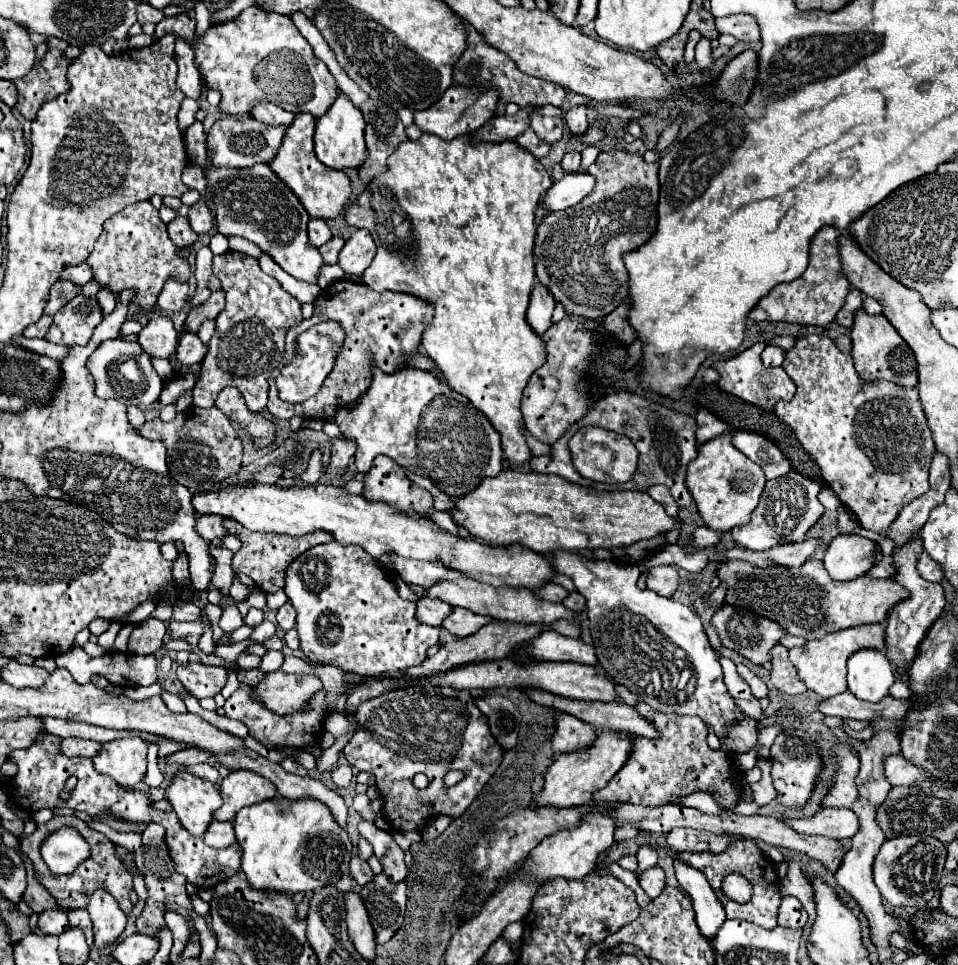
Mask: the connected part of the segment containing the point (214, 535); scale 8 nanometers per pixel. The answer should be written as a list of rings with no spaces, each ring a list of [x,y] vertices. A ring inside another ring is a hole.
[[[198,516],[196,518],[196,532],[208,542],[218,542],[228,534],[222,526],[222,520],[224,520],[222,516]]]

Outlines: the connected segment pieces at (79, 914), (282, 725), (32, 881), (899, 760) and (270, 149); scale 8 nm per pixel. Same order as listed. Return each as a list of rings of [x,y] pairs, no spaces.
[[[68,910],[68,922],[72,928],[80,928],[86,936],[86,944],[92,946],[94,934],[92,934],[92,920],[88,916],[88,910]]]
[[[240,684],[240,688],[226,700],[224,706],[224,714],[228,718],[236,718],[240,722],[244,722],[250,730],[250,734],[264,744],[266,748],[282,748],[282,746],[294,746],[294,748],[306,748],[312,744],[318,744],[322,734],[324,734],[324,716],[330,712],[330,706],[326,702],[326,692],[318,692],[314,694],[312,702],[310,702],[310,710],[306,712],[296,712],[290,716],[280,716],[274,714],[270,710],[266,710],[260,702],[256,702],[252,698],[252,688],[246,684]]]
[[[24,856],[24,862],[26,862],[26,872],[28,872],[28,888],[24,892],[24,900],[28,902],[28,906],[36,914],[40,914],[44,910],[56,910],[56,908],[60,908],[56,904],[56,900],[52,900],[52,896],[44,888],[40,888],[40,884],[36,882],[36,874],[34,874],[32,864],[30,864],[30,860],[26,856]]]
[[[886,756],[884,758],[884,774],[892,786],[904,786],[904,784],[914,784],[916,780],[930,780],[930,774],[924,772],[922,768],[916,768],[904,756]]]
[[[224,116],[220,118],[208,132],[208,142],[206,146],[212,148],[212,164],[222,168],[222,166],[232,166],[232,168],[248,168],[258,162],[270,162],[276,156],[276,150],[282,144],[286,126],[268,126],[260,124],[258,120],[250,116],[234,118],[234,116]]]

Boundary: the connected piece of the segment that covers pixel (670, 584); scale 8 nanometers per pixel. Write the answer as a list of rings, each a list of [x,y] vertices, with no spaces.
[[[672,566],[650,568],[648,578],[646,578],[648,590],[652,590],[652,592],[656,592],[660,596],[666,596],[666,598],[670,598],[676,592],[678,582],[680,582],[680,576],[678,576],[676,568],[672,568]]]

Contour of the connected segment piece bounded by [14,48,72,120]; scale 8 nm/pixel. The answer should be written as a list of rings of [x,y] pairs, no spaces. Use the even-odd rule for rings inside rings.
[[[48,48],[40,64],[36,64],[26,78],[14,80],[18,90],[18,102],[14,108],[26,120],[34,120],[44,102],[54,100],[66,90],[66,68],[70,62],[72,60],[68,60],[62,50]]]

